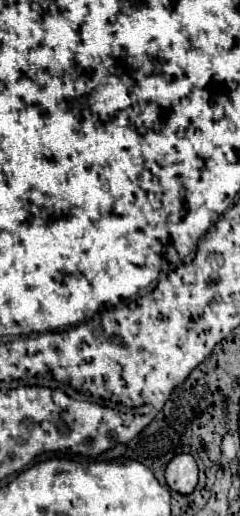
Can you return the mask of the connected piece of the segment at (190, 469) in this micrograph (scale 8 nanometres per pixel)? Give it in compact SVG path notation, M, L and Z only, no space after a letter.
M187 453L175 455L165 469L165 479L173 491L177 491L181 495L193 493L193 489L197 485L197 463L195 463L195 459Z

